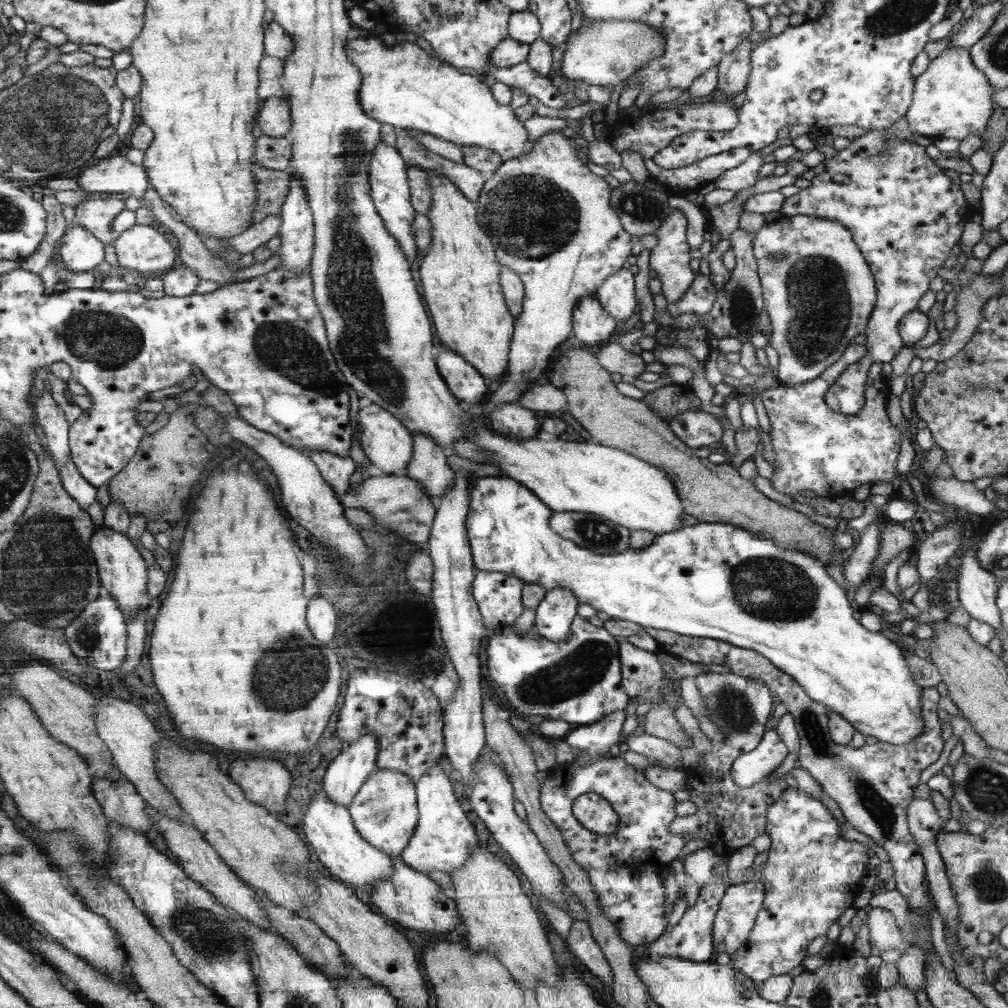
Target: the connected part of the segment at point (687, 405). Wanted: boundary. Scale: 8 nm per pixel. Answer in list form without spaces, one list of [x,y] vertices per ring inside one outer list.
[[[672,383],[652,391],[646,391],[643,399],[649,408],[658,412],[662,419],[670,419],[687,410],[700,409],[700,399],[690,385]]]

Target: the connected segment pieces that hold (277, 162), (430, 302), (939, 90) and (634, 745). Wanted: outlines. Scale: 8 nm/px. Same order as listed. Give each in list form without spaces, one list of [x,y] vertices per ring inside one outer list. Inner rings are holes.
[[[258,136],[256,165],[276,171],[287,171],[292,156],[290,141],[285,137]]]
[[[435,170],[426,171],[433,197],[432,208],[426,215],[432,223],[433,235],[431,247],[416,270],[422,280],[426,304],[434,312],[434,324],[438,324],[440,346],[465,357],[482,376],[498,380],[509,364],[508,346],[515,320],[502,296],[496,246],[480,223],[474,202],[448,176]]]
[[[948,46],[940,56],[930,62],[929,68],[915,81],[913,105],[905,116],[910,132],[932,140],[953,138],[962,141],[970,136],[984,140],[995,110],[992,102],[995,89],[972,63],[969,49]]]
[[[634,732],[626,736],[624,741],[628,744],[629,750],[643,754],[651,760],[658,760],[666,766],[678,766],[683,768],[682,751],[669,740],[650,736],[649,734],[634,735]]]

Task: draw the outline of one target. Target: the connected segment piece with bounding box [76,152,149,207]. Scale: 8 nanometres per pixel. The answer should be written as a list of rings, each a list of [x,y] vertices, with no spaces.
[[[116,152],[108,158],[94,160],[82,169],[76,182],[85,192],[103,192],[104,194],[128,194],[141,200],[145,206],[145,190],[149,180],[147,170]]]

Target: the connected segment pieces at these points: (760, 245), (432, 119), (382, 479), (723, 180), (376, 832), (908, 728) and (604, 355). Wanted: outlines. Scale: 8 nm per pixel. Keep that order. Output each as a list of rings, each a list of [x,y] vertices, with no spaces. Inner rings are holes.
[[[783,216],[781,219],[775,221],[768,221],[762,228],[755,233],[753,240],[753,253],[757,262],[757,273],[762,287],[763,299],[765,302],[765,309],[768,311],[770,317],[770,324],[772,326],[772,335],[768,338],[768,344],[776,350],[779,356],[779,366],[776,369],[776,380],[779,384],[794,385],[804,384],[811,380],[817,379],[821,374],[824,374],[829,367],[837,363],[845,354],[846,348],[854,343],[854,336],[865,332],[869,324],[870,315],[877,302],[877,281],[873,275],[873,269],[866,260],[866,257],[861,252],[859,245],[853,239],[853,233],[849,228],[842,225],[838,220],[830,220],[826,217],[814,216]],[[785,252],[787,255],[784,258],[777,258],[777,254]]]
[[[356,33],[355,37],[349,40],[348,57],[362,72],[360,94],[363,110],[382,124],[392,125],[396,130],[411,129],[432,134],[458,146],[487,148],[496,151],[502,160],[506,161],[517,159],[534,146],[529,142],[524,123],[516,119],[511,106],[498,104],[493,90],[480,77],[458,72],[453,65],[431,57],[415,42],[403,40],[386,46],[380,36],[362,37]]]
[[[374,472],[364,480],[358,490],[348,490],[341,495],[335,491],[336,497],[345,508],[359,508],[376,518],[382,528],[389,527],[392,534],[398,538],[420,546],[420,551],[426,550],[436,518],[435,500],[425,491],[425,488],[408,475],[398,476]]]
[[[752,150],[751,155],[740,166],[723,172],[718,178],[715,178],[710,187],[732,190],[735,193],[752,188],[760,179],[758,172],[760,172],[762,164],[762,156],[756,155]]]
[[[387,768],[370,775],[347,808],[357,831],[369,841],[370,845],[377,846],[390,856],[398,856],[413,838],[418,822],[416,792],[413,780],[401,772]]]
[[[487,476],[486,478],[474,478],[472,483],[472,499],[469,502],[468,512],[468,535],[473,548],[473,564],[478,571],[500,572],[506,575],[514,575],[522,579],[526,584],[538,584],[547,591],[558,587],[570,589],[574,596],[580,600],[581,604],[588,604],[596,611],[604,612],[612,619],[628,620],[634,624],[644,626],[644,628],[656,628],[665,631],[676,632],[684,636],[695,636],[700,638],[711,638],[723,640],[727,643],[738,645],[740,648],[747,648],[761,653],[769,658],[774,665],[777,665],[782,672],[789,673],[793,680],[802,689],[820,704],[830,709],[836,714],[841,714],[844,720],[861,732],[865,736],[874,736],[879,741],[894,746],[902,746],[911,740],[917,739],[925,730],[925,720],[922,718],[921,693],[924,691],[916,682],[909,669],[906,658],[902,656],[902,650],[888,640],[882,632],[870,632],[866,630],[856,618],[852,618],[852,606],[842,590],[838,588],[838,582],[828,575],[826,564],[816,560],[806,552],[798,552],[797,549],[782,548],[781,545],[774,544],[766,537],[758,536],[749,529],[740,528],[738,525],[722,524],[721,522],[702,522],[690,526],[682,526],[674,532],[656,535],[654,541],[648,548],[630,549],[620,554],[597,554],[588,548],[575,544],[572,540],[556,534],[550,526],[549,520],[553,509],[539,498],[531,489],[526,488],[520,481],[502,476]]]
[[[618,340],[610,341],[609,344],[595,350],[595,353],[602,365],[605,365],[610,372],[621,374],[622,381],[628,384],[634,384],[640,378],[640,374],[646,370],[647,364],[642,357],[626,351]]]

